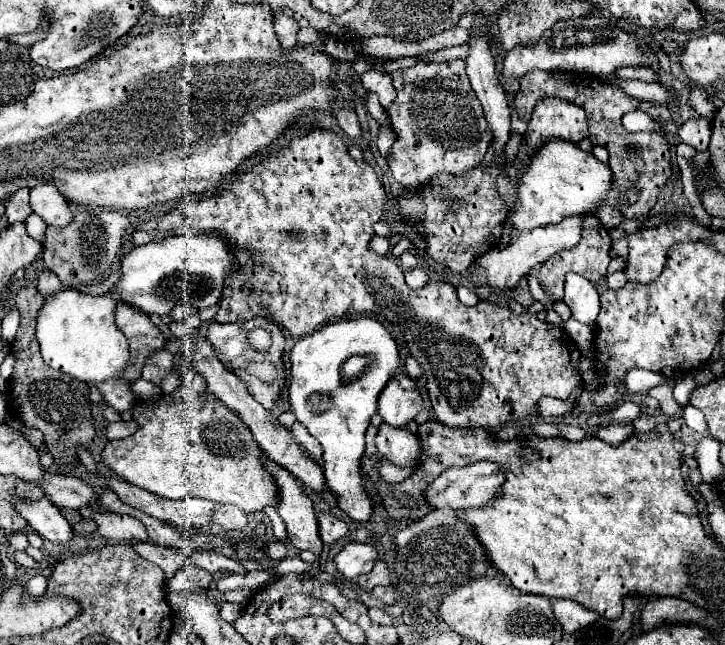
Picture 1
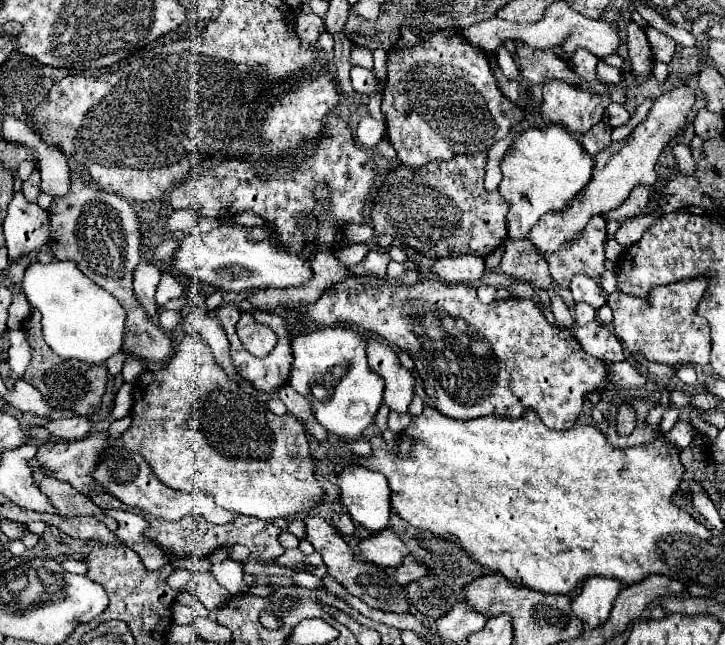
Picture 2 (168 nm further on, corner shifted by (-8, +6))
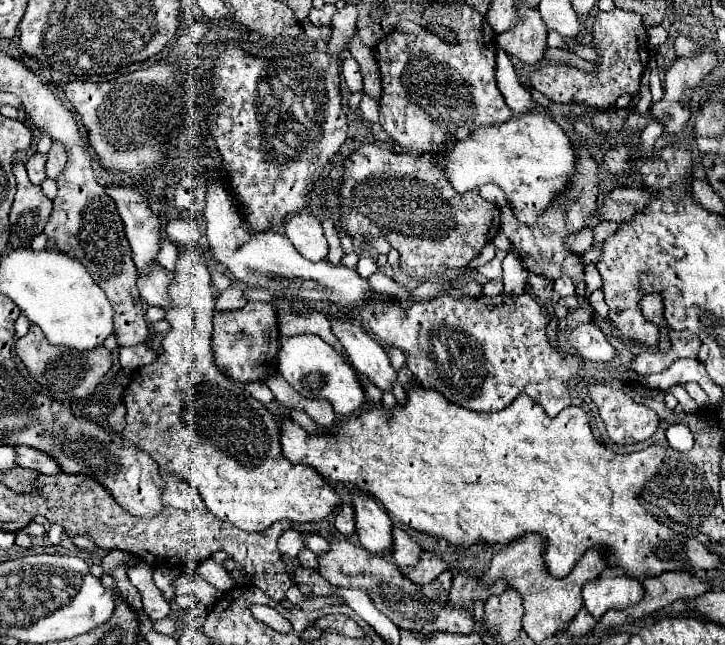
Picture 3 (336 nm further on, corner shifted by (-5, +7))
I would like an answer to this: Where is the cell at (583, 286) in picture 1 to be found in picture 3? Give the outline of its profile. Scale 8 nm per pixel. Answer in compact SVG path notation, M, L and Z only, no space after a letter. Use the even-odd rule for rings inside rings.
M559 278L553 282L553 300L555 302L563 296L569 296L569 294L575 294L575 284L569 278Z

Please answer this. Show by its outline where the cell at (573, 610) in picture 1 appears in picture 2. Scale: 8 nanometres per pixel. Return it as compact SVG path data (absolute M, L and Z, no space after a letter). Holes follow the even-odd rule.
M588 577L582 585L582 591L572 601L572 611L588 627L598 627L608 619L612 603L624 587L626 585L618 579Z

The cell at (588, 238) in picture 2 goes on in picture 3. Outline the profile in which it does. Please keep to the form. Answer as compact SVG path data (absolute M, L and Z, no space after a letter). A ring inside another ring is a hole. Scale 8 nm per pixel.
M579 146L577 150L577 174L569 182L569 194L567 188L555 198L555 202L545 210L545 214L539 216L535 226L525 226L519 220L515 220L511 208L503 208L501 214L501 232L513 242L515 250L519 252L525 268L537 276L543 276L547 280L557 280L561 276L569 276L573 284L577 286L577 296L585 296L585 274L583 274L583 256L579 254L579 266L577 256L571 254L565 246L565 238L583 230L589 220L597 214L597 164L587 148Z

